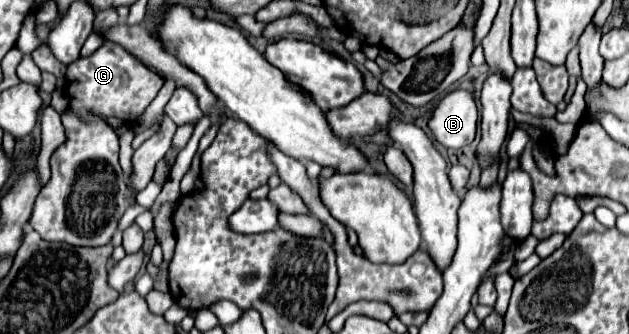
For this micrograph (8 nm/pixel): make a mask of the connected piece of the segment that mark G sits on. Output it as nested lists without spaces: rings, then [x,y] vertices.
[[[105,42],[95,54],[71,62],[65,78],[69,108],[61,114],[61,122],[67,140],[51,156],[51,178],[35,200],[29,224],[49,242],[103,246],[109,244],[127,208],[125,176],[117,160],[119,136],[107,120],[119,118],[133,124],[161,90],[163,78],[113,42]]]

